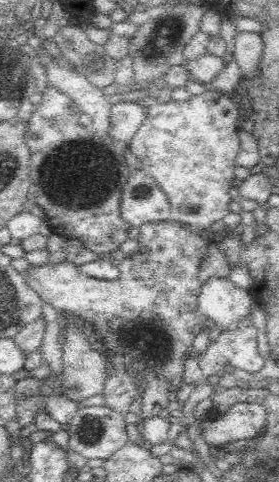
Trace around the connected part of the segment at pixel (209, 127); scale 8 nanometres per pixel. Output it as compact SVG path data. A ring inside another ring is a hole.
M211 89L202 95L193 95L184 102L169 101L161 104L156 97L139 102L148 108L148 115L130 141L130 150L141 160L141 168L155 179L167 195L172 220L192 232L211 231L215 224L223 222L223 218L231 212L229 208L236 191L231 182L235 180L233 172L237 167L242 131L241 126L237 125L241 111L240 108L235 108L235 101L236 99Z

